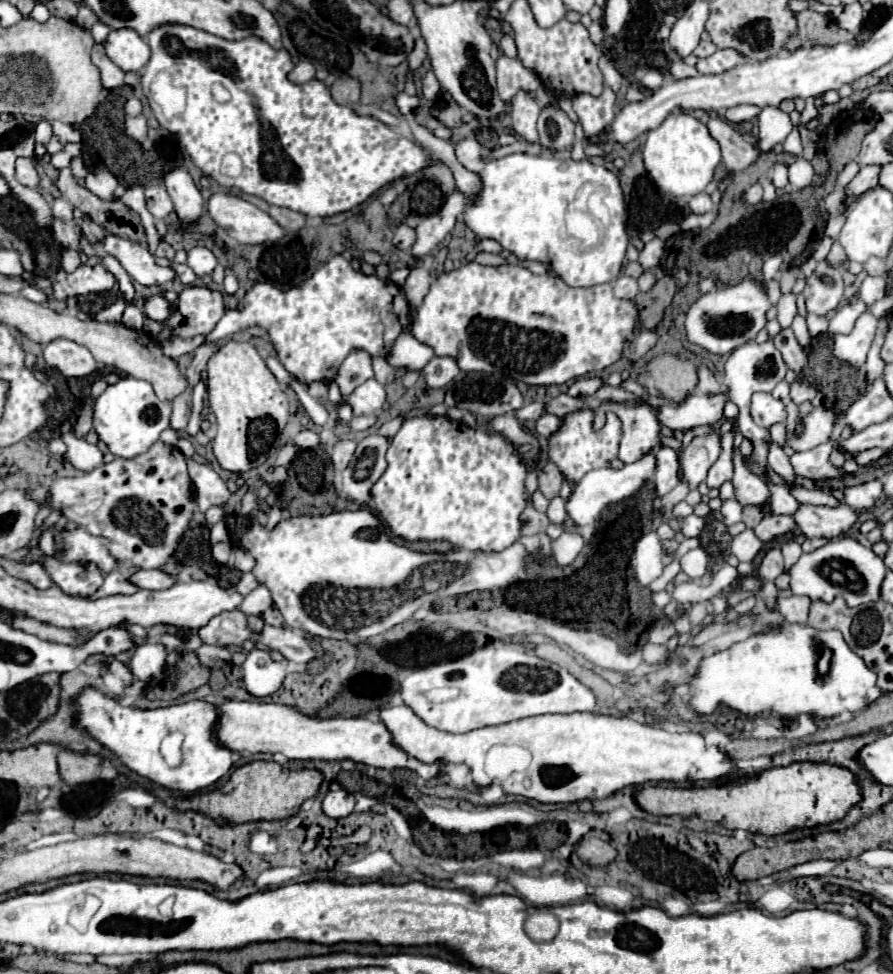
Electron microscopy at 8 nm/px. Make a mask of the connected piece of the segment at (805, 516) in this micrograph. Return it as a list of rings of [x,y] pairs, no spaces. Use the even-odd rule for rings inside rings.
[[[799,504],[793,520],[807,538],[837,538],[843,532],[851,530],[857,520],[857,510],[847,504],[841,504],[837,508]]]

